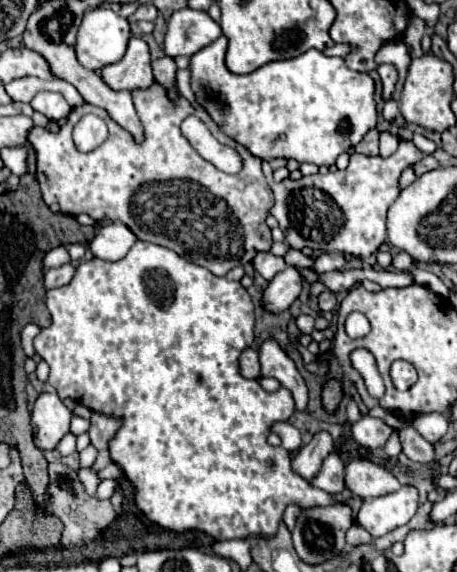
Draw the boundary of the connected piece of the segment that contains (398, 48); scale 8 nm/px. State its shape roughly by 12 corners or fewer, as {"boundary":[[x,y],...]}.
{"boundary":[[399,41],[387,43],[377,63],[389,63],[399,79],[393,99],[399,103],[401,89],[411,63],[407,47]]}

